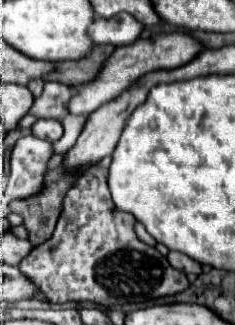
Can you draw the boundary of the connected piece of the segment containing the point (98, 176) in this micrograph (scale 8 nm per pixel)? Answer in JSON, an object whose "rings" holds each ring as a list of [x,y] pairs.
{"rings":[[[91,166],[67,192],[63,202],[63,212],[59,216],[57,228],[49,240],[41,246],[35,246],[19,264],[21,272],[37,284],[45,292],[51,304],[65,304],[77,300],[91,300],[97,304],[129,304],[129,302],[145,302],[155,298],[165,298],[171,294],[179,294],[189,286],[185,272],[175,270],[165,256],[161,256],[155,248],[141,242],[135,234],[135,218],[123,210],[117,210],[111,196],[107,198],[107,168]]]}

